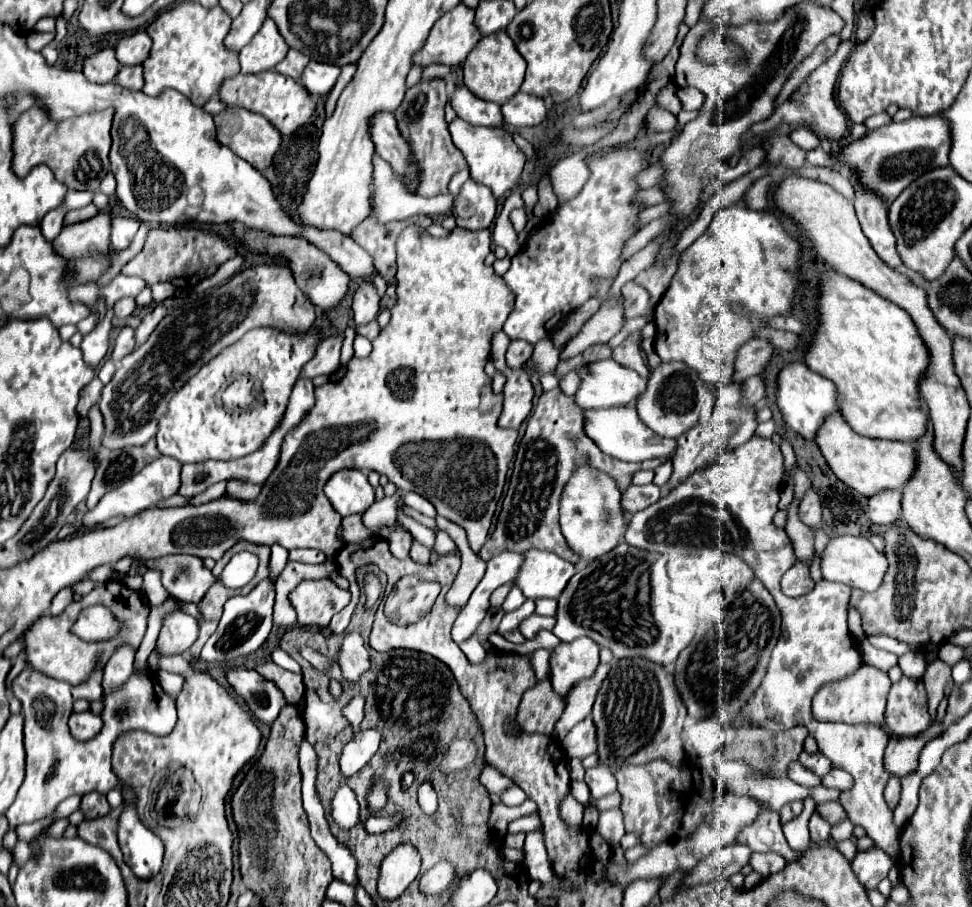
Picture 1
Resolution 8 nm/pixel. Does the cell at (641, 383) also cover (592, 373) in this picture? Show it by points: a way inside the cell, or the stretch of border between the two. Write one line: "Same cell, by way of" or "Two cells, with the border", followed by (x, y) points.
Same cell, by way of (616, 375)

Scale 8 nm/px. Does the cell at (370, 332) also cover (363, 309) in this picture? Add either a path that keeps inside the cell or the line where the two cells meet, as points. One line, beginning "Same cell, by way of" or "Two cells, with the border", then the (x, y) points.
Two cells, with the border (355, 326), (368, 324), (369, 322), (371, 322), (371, 320), (374, 320), (377, 317)

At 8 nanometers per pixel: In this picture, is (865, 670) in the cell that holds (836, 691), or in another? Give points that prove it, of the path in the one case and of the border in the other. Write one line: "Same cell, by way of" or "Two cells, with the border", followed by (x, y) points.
Same cell, by way of (851, 686)

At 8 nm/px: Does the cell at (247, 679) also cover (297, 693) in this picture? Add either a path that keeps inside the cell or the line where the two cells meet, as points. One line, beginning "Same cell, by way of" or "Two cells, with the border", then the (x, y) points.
Two cells, with the border (253, 667), (267, 680), (277, 685), (277, 688), (285, 695), (288, 703)

